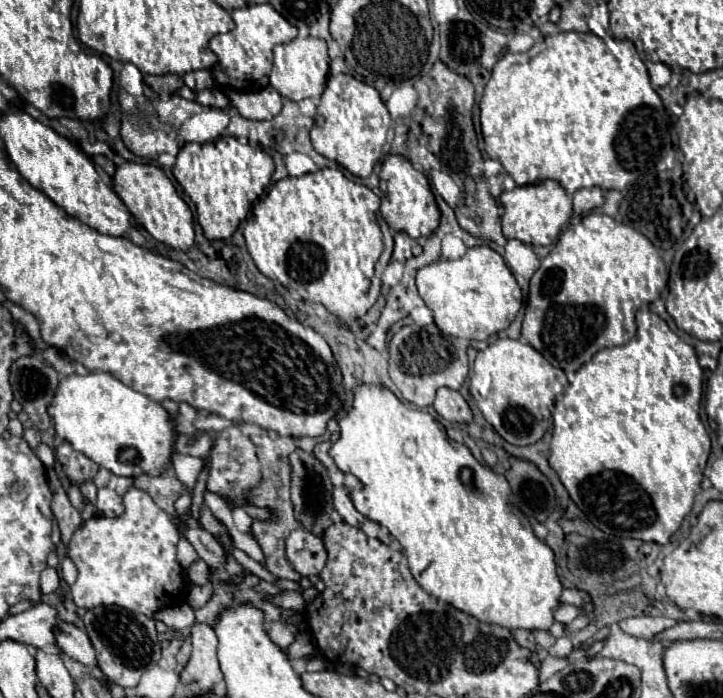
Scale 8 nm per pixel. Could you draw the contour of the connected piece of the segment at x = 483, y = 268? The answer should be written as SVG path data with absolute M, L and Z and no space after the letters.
M486 245L468 249L466 255L456 259L456 261L440 259L436 263L430 263L430 265L422 267L416 275L416 285L418 285L418 293L424 299L426 307L434 313L434 321L436 321L438 329L444 335L462 337L462 339L468 339L468 341L488 339L490 335L508 329L510 323L514 321L516 313L522 307L522 291L520 291L520 285L516 283L512 271L506 267L504 259L494 249L490 249Z

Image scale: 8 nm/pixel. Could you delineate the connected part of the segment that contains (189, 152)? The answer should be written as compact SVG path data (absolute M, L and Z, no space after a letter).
M224 135L212 143L186 143L186 147L178 151L172 173L186 191L186 195L194 201L204 237L228 239L238 229L240 221L248 215L252 203L270 185L274 161L262 149L244 145L236 137Z

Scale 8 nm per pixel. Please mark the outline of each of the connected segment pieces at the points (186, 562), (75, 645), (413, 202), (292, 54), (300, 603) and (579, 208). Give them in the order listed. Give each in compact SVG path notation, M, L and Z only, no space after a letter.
M182 537L180 543L178 543L178 561L180 561L180 565L188 571L190 563L194 563L194 559L198 559L198 553L196 553L194 547Z
M60 623L56 627L56 645L70 657L80 661L88 667L98 667L96 663L96 651L86 635L86 631L78 629L72 623Z
M388 155L384 159L382 171L380 171L380 191L382 191L380 213L392 229L404 231L412 239L428 237L436 231L440 221L440 209L436 205L430 181L422 171L416 171L406 157Z
M296 37L290 43L274 47L274 67L270 73L270 85L290 101L302 101L306 97L318 101L328 79L328 49L326 41L316 37Z
M284 591L282 595L276 595L276 597L270 597L270 601L274 601L276 605L280 605L282 609L294 609L294 611L302 611L304 609L304 599L300 593L296 591Z
M590 187L590 189L580 189L574 193L574 213L576 215L584 215L592 209L602 207L604 203L604 191L600 187Z

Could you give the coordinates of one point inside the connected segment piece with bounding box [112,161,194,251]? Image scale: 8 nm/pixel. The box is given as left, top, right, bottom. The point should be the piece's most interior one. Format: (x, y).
(152, 199)

